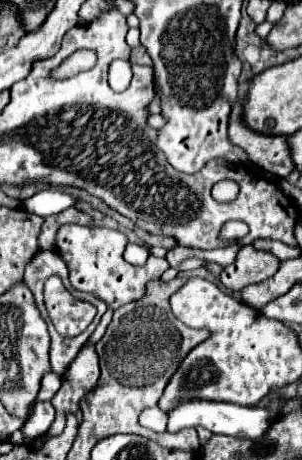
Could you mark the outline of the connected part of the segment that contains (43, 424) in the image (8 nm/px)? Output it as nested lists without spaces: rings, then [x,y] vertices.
[[[36,402],[32,416],[22,426],[26,444],[30,444],[38,436],[44,436],[50,430],[52,422],[54,422],[54,406],[52,406],[52,402]]]

